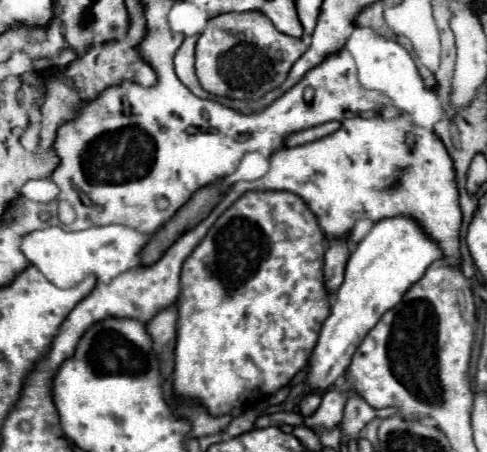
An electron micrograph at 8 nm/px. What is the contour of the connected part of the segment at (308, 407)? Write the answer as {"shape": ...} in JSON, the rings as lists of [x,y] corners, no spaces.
{"shape":[[[306,394],[306,396],[300,400],[300,404],[298,404],[298,412],[300,412],[302,416],[312,416],[312,414],[316,412],[316,408],[320,406],[320,400],[322,400],[320,394]]]}

